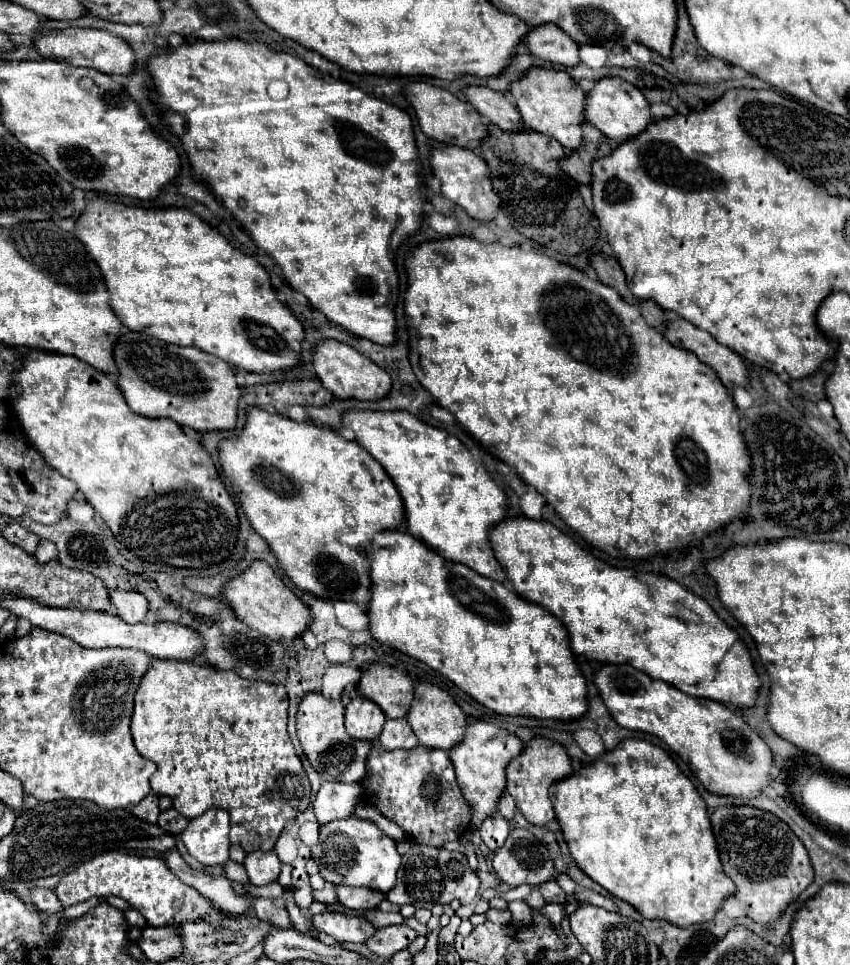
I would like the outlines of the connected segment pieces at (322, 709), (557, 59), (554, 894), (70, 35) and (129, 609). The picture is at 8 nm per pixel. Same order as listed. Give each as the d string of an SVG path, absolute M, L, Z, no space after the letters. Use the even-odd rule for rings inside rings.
M305 693L297 709L297 737L305 757L321 773L323 779L357 783L361 781L363 773L367 773L367 751L371 751L373 745L369 741L355 739L345 731L343 709L343 703L337 699L327 699L321 693Z
M553 23L531 29L523 41L529 45L531 53L543 61L563 67L575 67L581 61L579 43L575 43L567 33L559 31L559 27Z
M555 879L543 883L543 887L539 887L539 891L541 891L543 899L549 903L565 903L565 899L567 899L565 891L559 887L559 883Z
M71 27L71 29L63 29L63 31L53 31L49 35L39 35L35 39L35 47L45 59L65 61L65 63L73 63L77 67L91 67L91 69L99 69L103 73L129 75L135 69L135 55L133 55L129 43L123 37L111 35L109 31Z
M111 591L111 603L125 623L139 623L147 615L147 599L137 591Z

